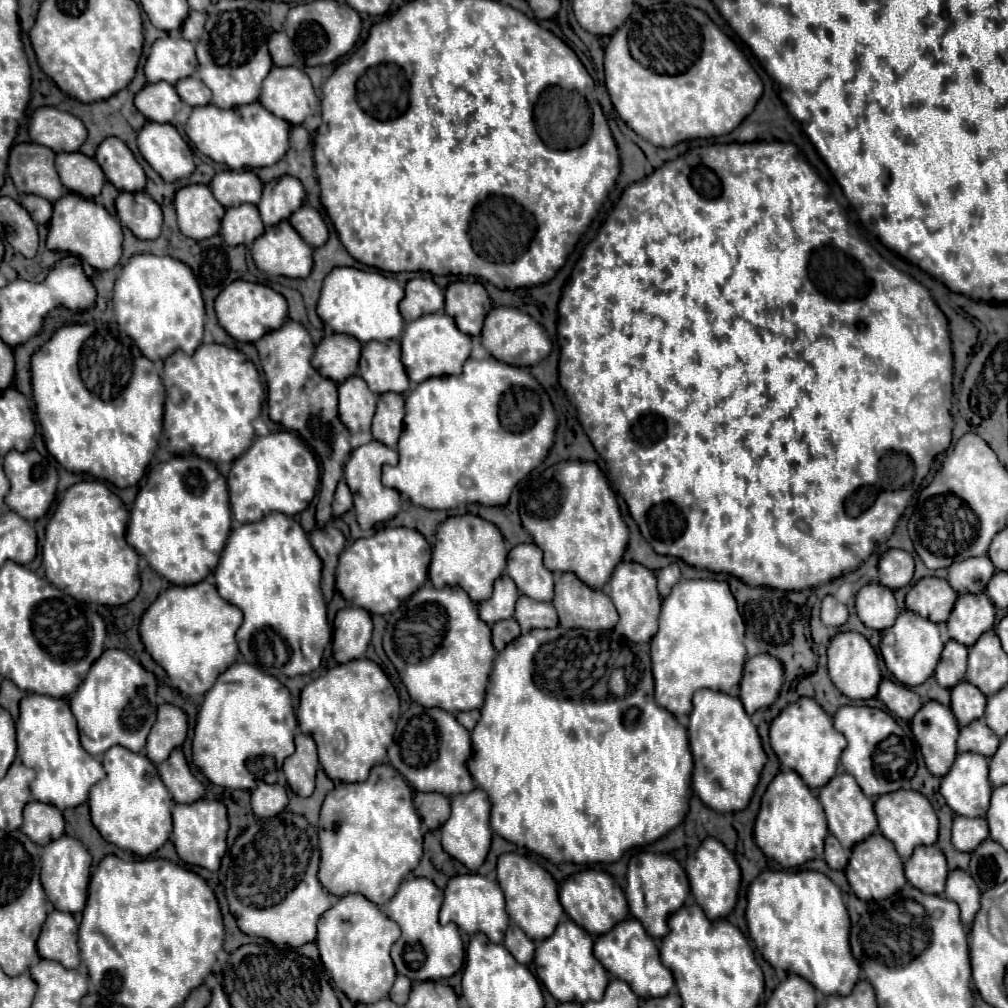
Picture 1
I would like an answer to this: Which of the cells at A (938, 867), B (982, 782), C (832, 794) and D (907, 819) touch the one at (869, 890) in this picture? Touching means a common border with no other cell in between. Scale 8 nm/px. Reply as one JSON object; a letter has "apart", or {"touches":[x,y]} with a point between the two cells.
{"A":{"touches":[904,871]},"B":"apart","C":{"touches":[864,839]},"D":{"touches":[892,844]}}

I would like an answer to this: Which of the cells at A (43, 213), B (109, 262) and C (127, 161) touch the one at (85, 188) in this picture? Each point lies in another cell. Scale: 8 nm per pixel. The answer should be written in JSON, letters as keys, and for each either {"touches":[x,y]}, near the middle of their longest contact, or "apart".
{"A":"apart","B":{"touches":[78,195]},"C":{"touches":[101,168]}}

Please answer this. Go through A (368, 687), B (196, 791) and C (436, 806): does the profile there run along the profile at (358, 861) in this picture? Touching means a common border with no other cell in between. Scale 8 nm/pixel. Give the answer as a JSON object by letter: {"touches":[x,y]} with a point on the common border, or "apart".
{"A":{"touches":[364,779]},"B":"apart","C":{"touches":[417,811]}}

